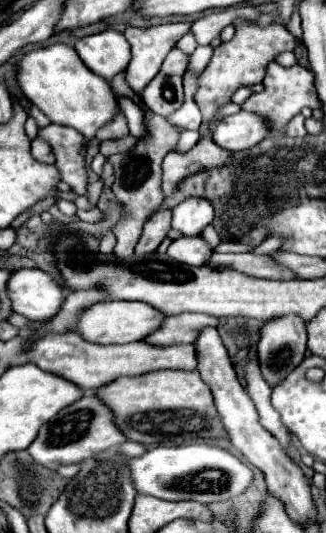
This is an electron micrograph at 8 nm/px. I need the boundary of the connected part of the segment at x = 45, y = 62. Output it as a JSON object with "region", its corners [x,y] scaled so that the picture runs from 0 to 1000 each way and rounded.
{"region":[[[163,83],[77,101],[58,116],[52,154],[71,176],[163,233],[218,236],[242,244],[261,255],[261,263],[285,263],[298,244],[310,244],[371,210],[340,161],[298,139],[279,139],[279,131],[267,131],[230,90],[206,83]]]}

